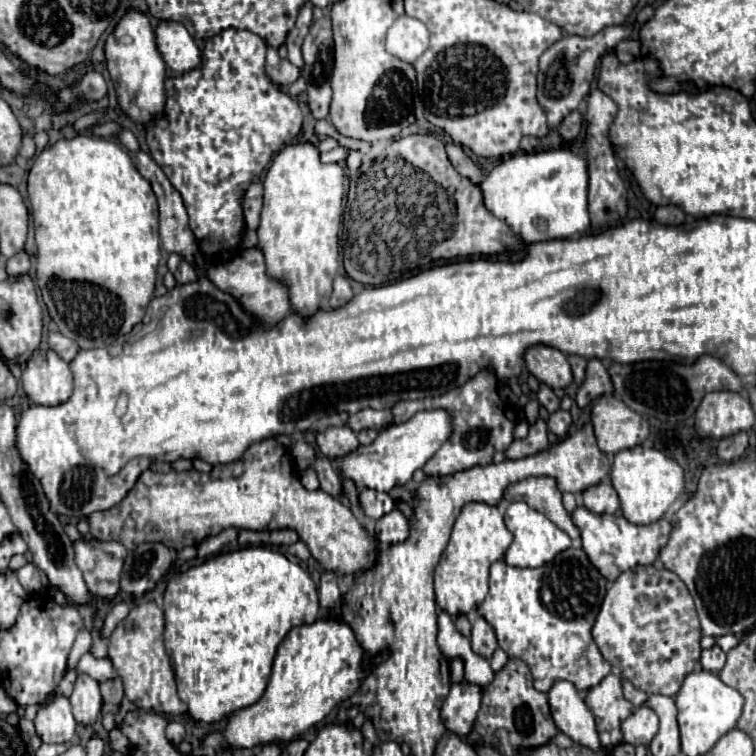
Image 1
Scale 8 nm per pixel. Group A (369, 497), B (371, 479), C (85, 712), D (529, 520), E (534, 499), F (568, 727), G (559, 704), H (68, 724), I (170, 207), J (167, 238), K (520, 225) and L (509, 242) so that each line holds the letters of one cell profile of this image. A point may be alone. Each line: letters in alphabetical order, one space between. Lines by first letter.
A
B
C
D
E
F G
H
I J
K
L

